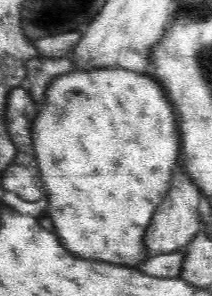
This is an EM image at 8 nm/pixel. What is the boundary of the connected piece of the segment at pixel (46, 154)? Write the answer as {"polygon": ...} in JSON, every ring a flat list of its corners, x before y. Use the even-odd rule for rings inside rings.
{"polygon":[[120,68,74,72,56,78,48,86,46,106,50,108,42,108,38,120,34,120,32,140,36,144,36,158,40,162,38,168,44,176,44,188,46,192,52,192,50,196,54,198,48,200,48,216,58,232,60,244,70,254,84,260,98,260,122,266,136,266,144,262,148,256,142,238,146,226,150,224,156,212,156,206,170,190,170,186,166,184,170,184,172,166,178,162,180,154,180,134,176,130,174,108,168,104,160,86,154,80]]}

